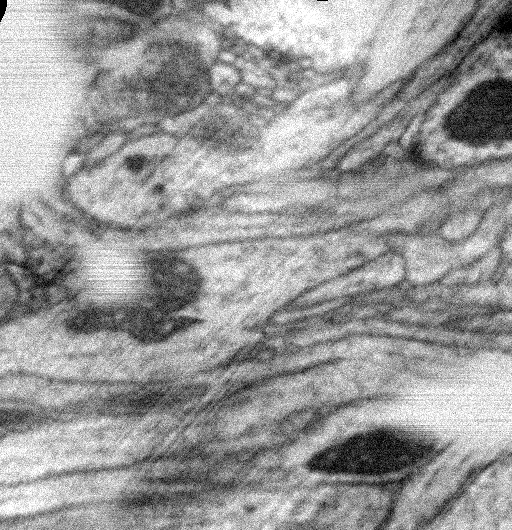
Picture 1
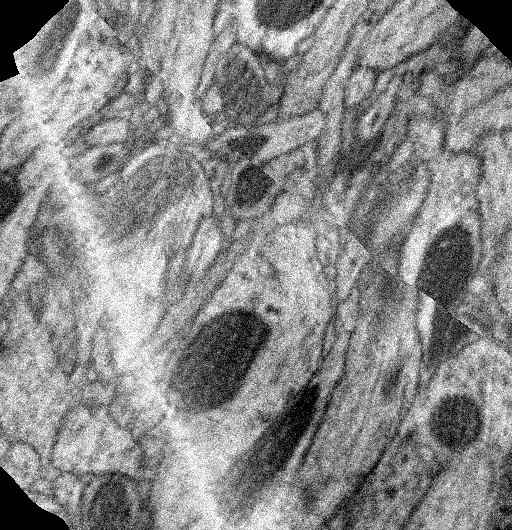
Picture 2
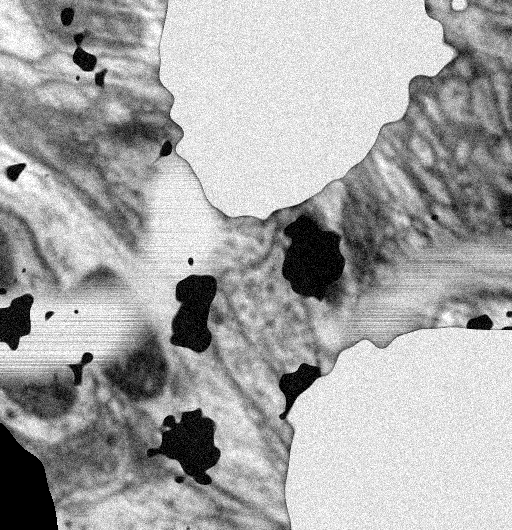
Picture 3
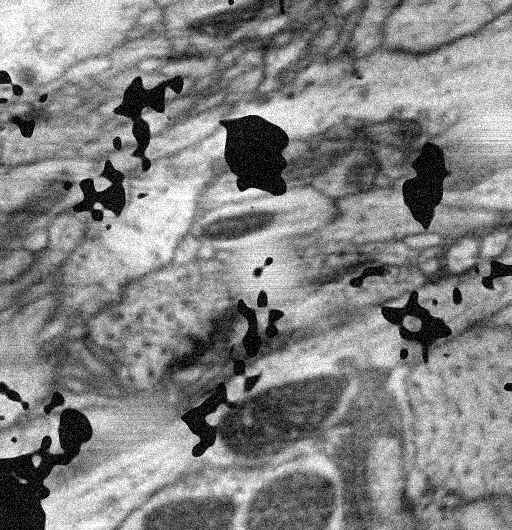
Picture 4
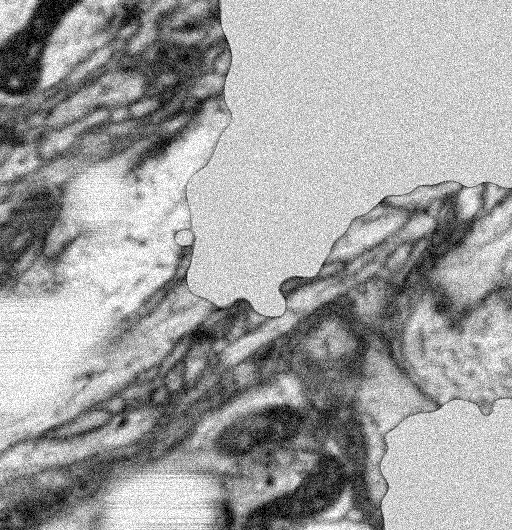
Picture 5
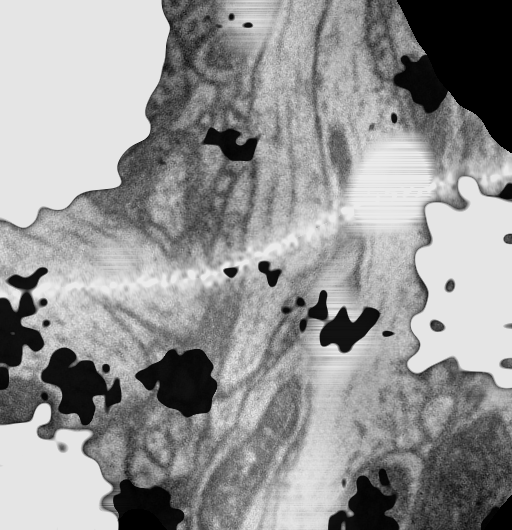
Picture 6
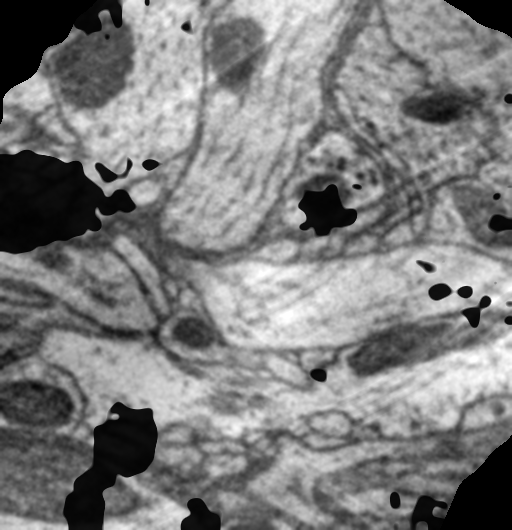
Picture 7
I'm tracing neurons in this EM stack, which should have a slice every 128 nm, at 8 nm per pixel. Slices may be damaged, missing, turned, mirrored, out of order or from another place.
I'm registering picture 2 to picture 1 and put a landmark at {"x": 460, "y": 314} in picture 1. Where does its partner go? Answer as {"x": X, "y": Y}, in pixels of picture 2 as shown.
{"x": 409, "y": 115}

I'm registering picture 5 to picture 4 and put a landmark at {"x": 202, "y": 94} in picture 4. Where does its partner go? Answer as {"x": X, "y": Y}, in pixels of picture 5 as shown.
{"x": 188, "y": 90}

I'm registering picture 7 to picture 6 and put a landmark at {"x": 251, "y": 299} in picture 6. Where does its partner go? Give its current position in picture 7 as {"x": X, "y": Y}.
{"x": 217, "y": 261}

